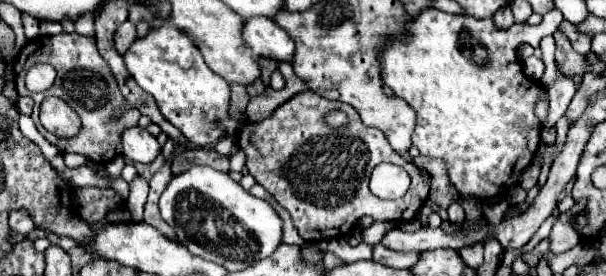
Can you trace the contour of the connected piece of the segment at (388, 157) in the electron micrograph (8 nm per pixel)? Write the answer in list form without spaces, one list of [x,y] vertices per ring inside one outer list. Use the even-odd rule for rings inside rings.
[[[312,90],[296,94],[276,108],[270,118],[246,124],[238,134],[238,146],[248,158],[248,172],[258,184],[270,184],[266,190],[290,212],[298,234],[308,242],[346,236],[362,216],[390,222],[410,220],[428,198],[430,176],[426,172],[420,172],[414,164],[406,164],[406,160],[390,148],[386,136],[378,128],[362,124],[352,106],[326,100]],[[332,110],[348,114],[348,124],[344,128],[332,128],[324,122],[324,116]],[[380,162],[398,164],[408,172],[412,184],[404,198],[380,200],[368,190],[370,174]]]

